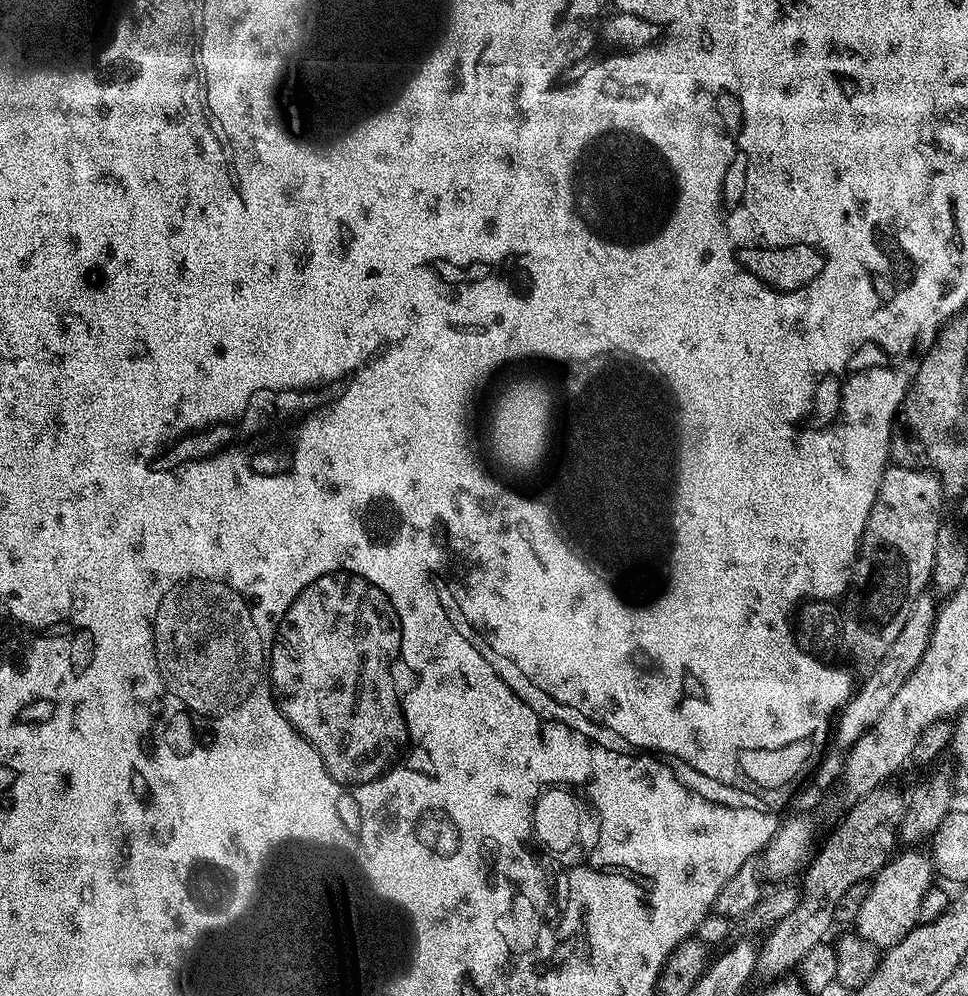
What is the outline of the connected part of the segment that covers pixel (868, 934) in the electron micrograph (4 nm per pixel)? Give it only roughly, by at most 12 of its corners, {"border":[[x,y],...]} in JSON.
{"border":[[893,855],[867,885],[854,932],[877,950],[919,921],[934,865]]}

